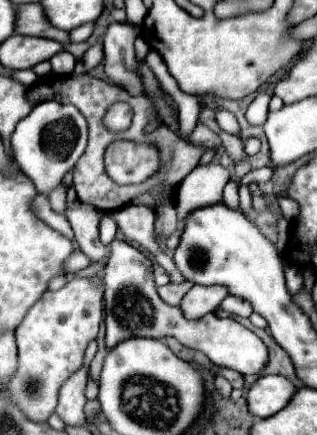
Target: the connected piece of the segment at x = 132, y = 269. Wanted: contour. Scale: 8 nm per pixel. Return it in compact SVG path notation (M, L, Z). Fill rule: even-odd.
M114 240L110 244L110 258L104 270L104 302L106 302L106 350L128 338L158 338L164 340L174 336L186 348L198 350L210 358L212 364L222 368L232 368L240 374L256 374L268 362L268 350L264 342L238 324L232 318L218 318L216 314L206 314L198 320L186 320L180 308L166 304L154 286L152 262L146 254L134 246Z

